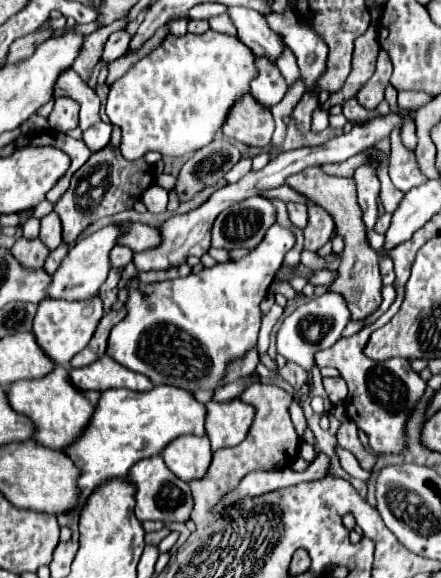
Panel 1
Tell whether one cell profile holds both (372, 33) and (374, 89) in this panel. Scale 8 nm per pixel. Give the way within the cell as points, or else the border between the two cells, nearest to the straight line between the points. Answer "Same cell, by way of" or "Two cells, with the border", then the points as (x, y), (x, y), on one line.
Two cells, with the border (355, 97), (358, 91), (366, 84), (366, 81), (374, 74), (381, 49)

